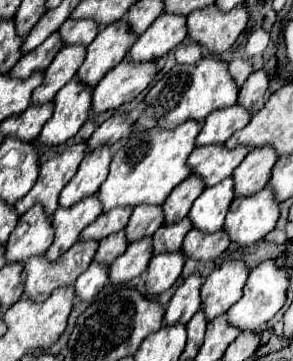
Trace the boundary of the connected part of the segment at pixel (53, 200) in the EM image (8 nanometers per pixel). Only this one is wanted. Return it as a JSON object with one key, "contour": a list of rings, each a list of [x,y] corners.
{"contour":[[[86,141],[76,143],[58,153],[56,157],[48,159],[46,163],[42,163],[36,185],[28,191],[24,199],[20,199],[20,203],[16,203],[18,215],[24,215],[36,203],[42,203],[46,213],[52,215],[58,209],[60,191],[74,177],[84,155],[86,155]]]}

